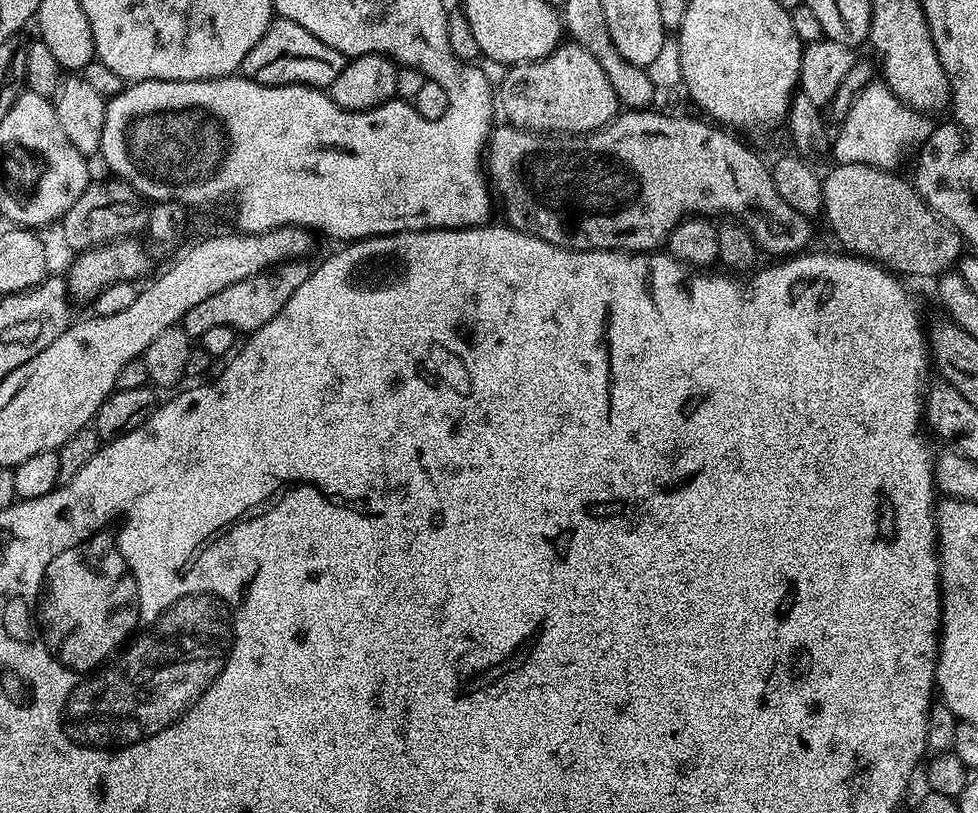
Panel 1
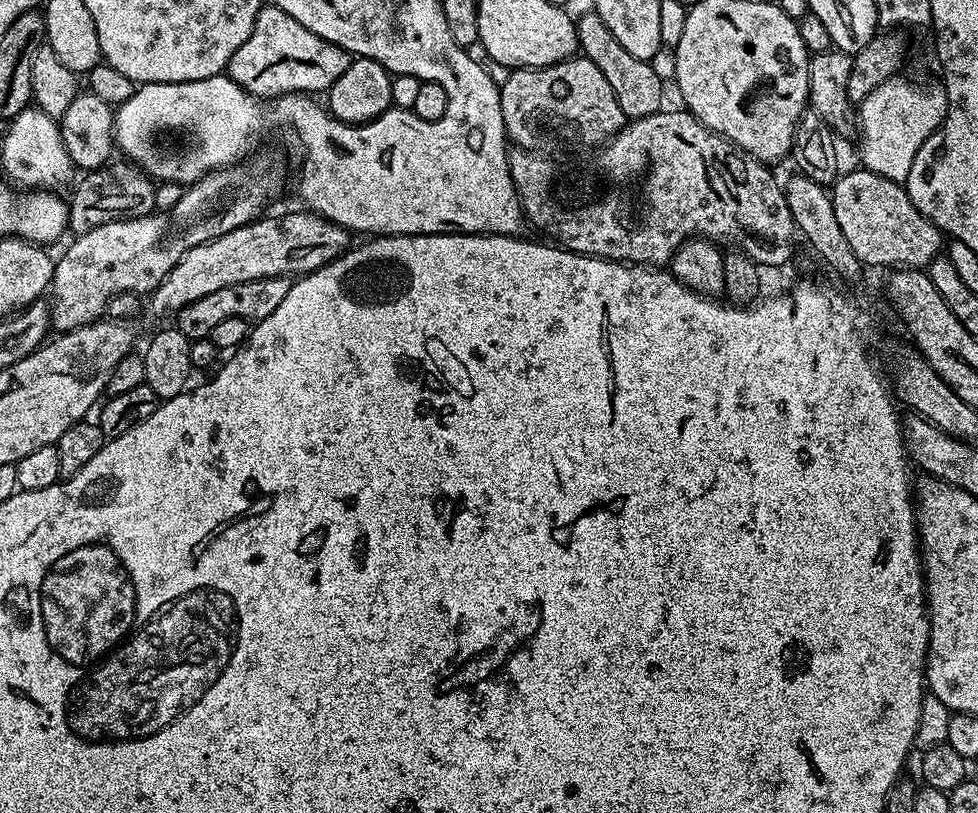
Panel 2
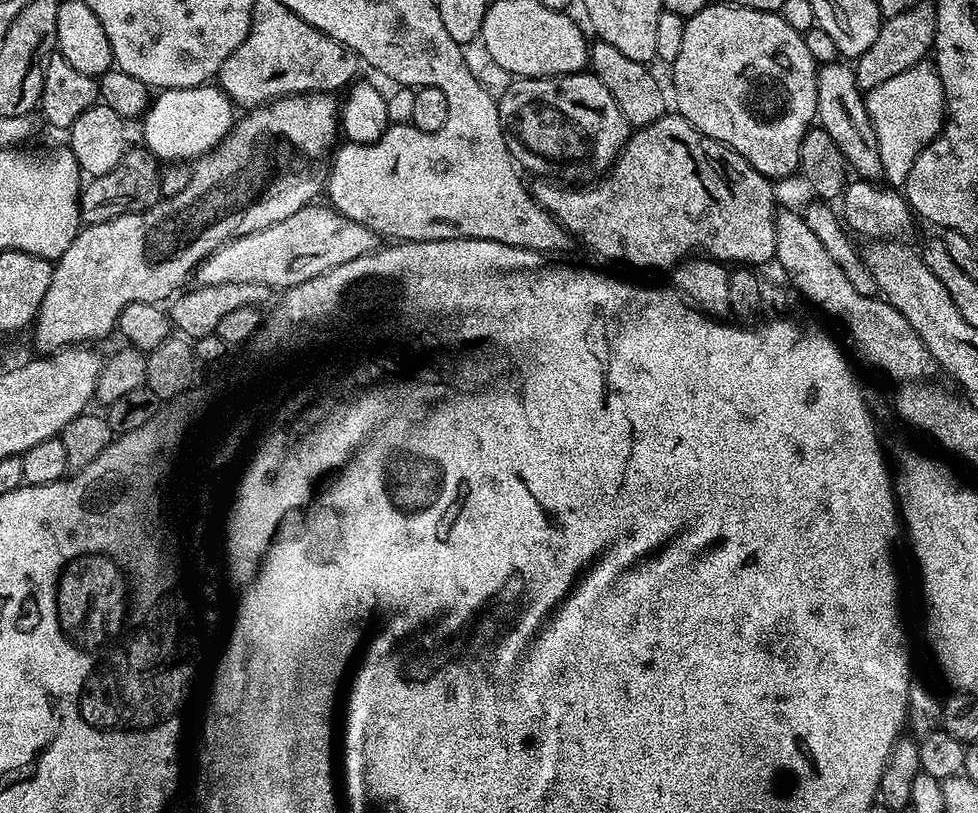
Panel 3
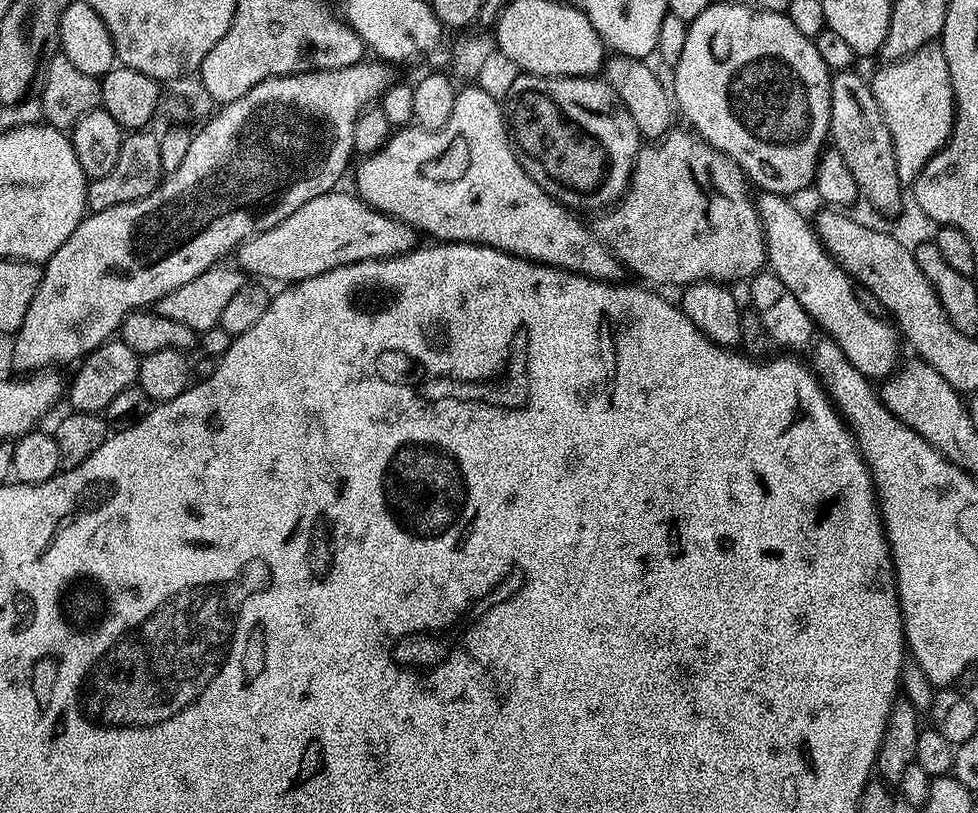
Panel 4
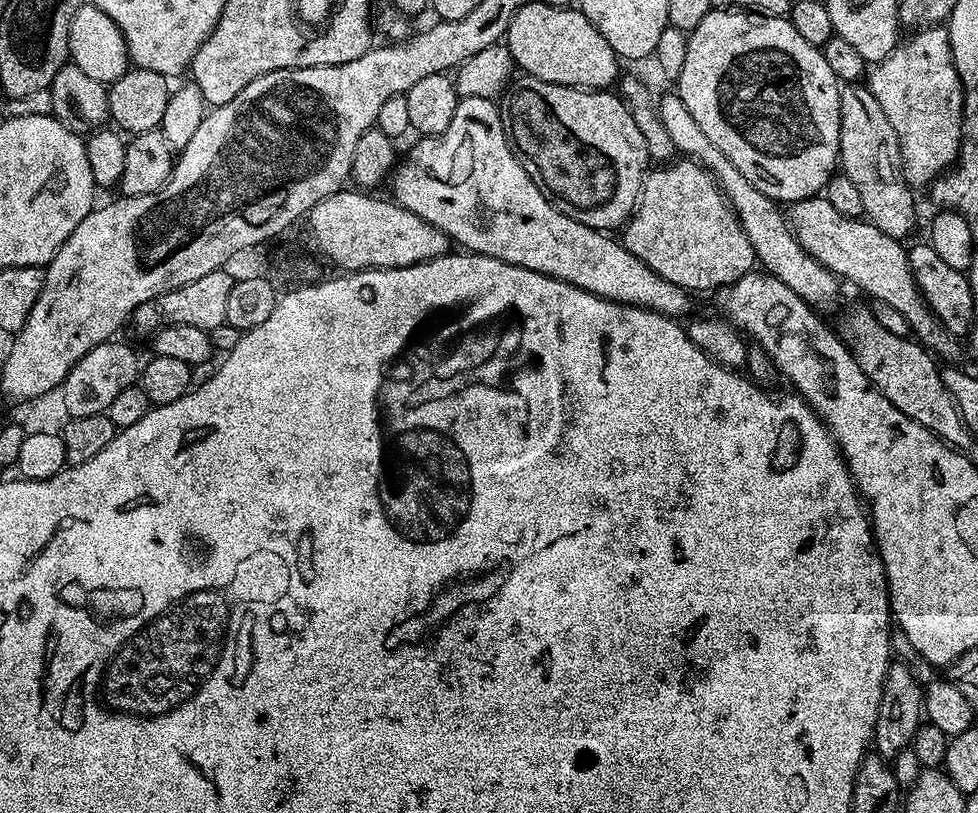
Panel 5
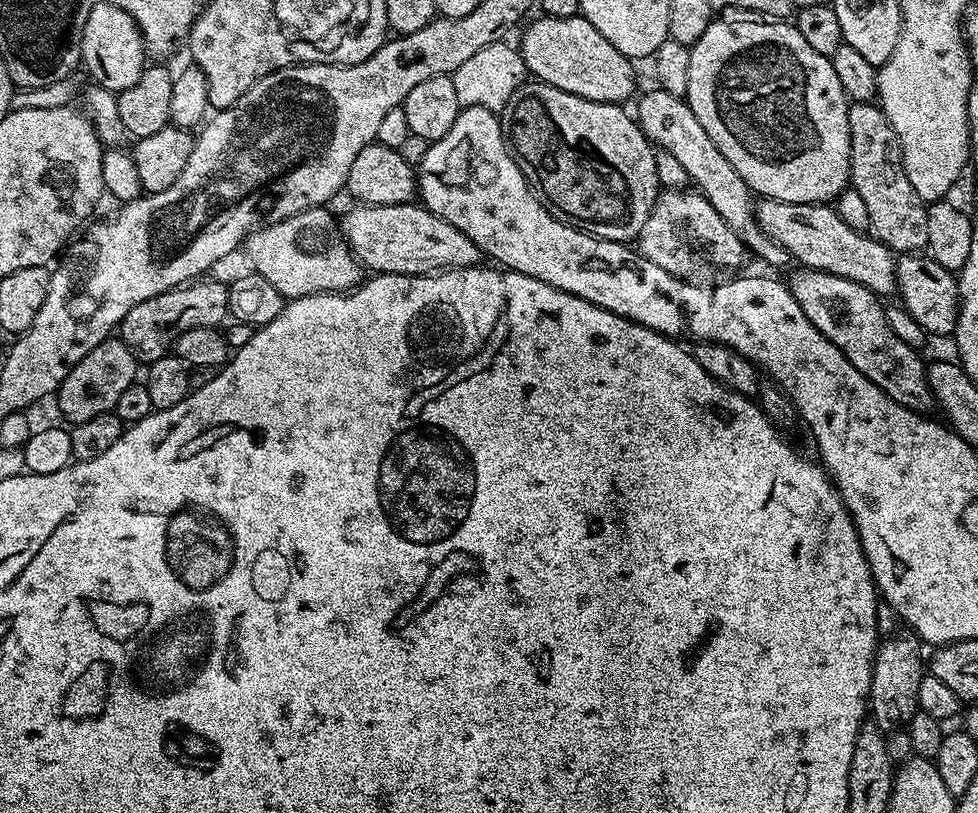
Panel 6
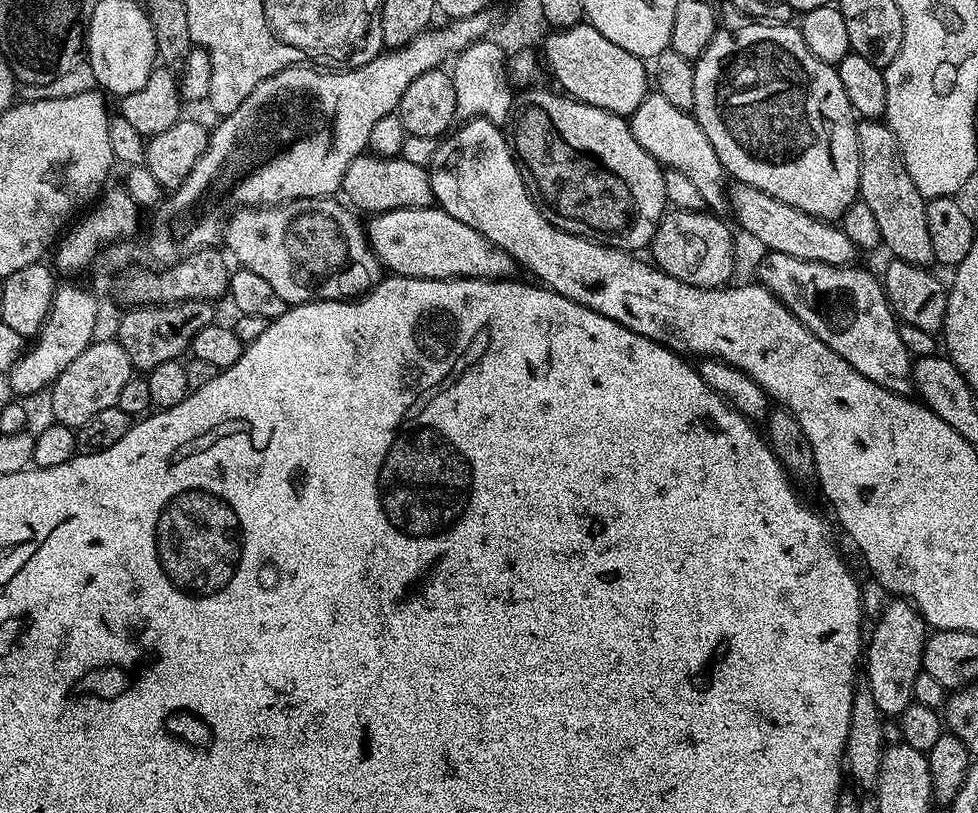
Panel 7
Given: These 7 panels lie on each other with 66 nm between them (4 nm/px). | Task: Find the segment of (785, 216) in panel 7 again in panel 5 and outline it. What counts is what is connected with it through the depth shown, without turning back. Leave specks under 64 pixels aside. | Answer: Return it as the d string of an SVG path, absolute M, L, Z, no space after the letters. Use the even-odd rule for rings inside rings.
M823 196L797 200L789 208L791 209L787 209L786 215L792 232L798 238L798 242L803 249L810 253L820 265L826 266L841 281L845 283L848 281L864 290L869 299L880 299L882 302L886 302L898 309L899 313L906 318L906 322L909 323L911 335L925 348L939 354L941 357L943 357L942 355L952 356L955 354L957 341L949 336L947 328L941 324L940 319L928 308L928 304L925 303L917 290L909 266L907 249L901 241L882 234L877 227L872 226L866 220L839 214L838 210L835 210L829 200Z

